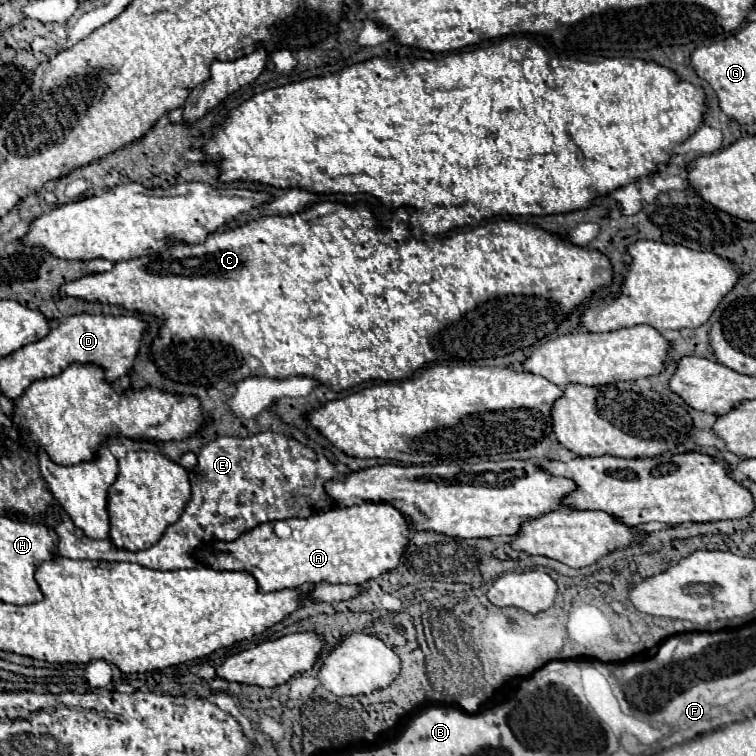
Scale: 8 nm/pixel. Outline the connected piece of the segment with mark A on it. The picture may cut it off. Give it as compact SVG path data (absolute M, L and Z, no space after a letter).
M362 503L352 507L336 507L328 513L318 513L308 519L288 519L292 535L280 539L274 533L274 523L264 523L244 533L232 543L216 543L214 547L204 547L200 551L200 561L218 571L248 571L256 577L260 591L280 591L302 585L316 585L320 581L328 583L366 583L380 577L386 571L398 567L410 539L414 535L412 523L388 503Z

